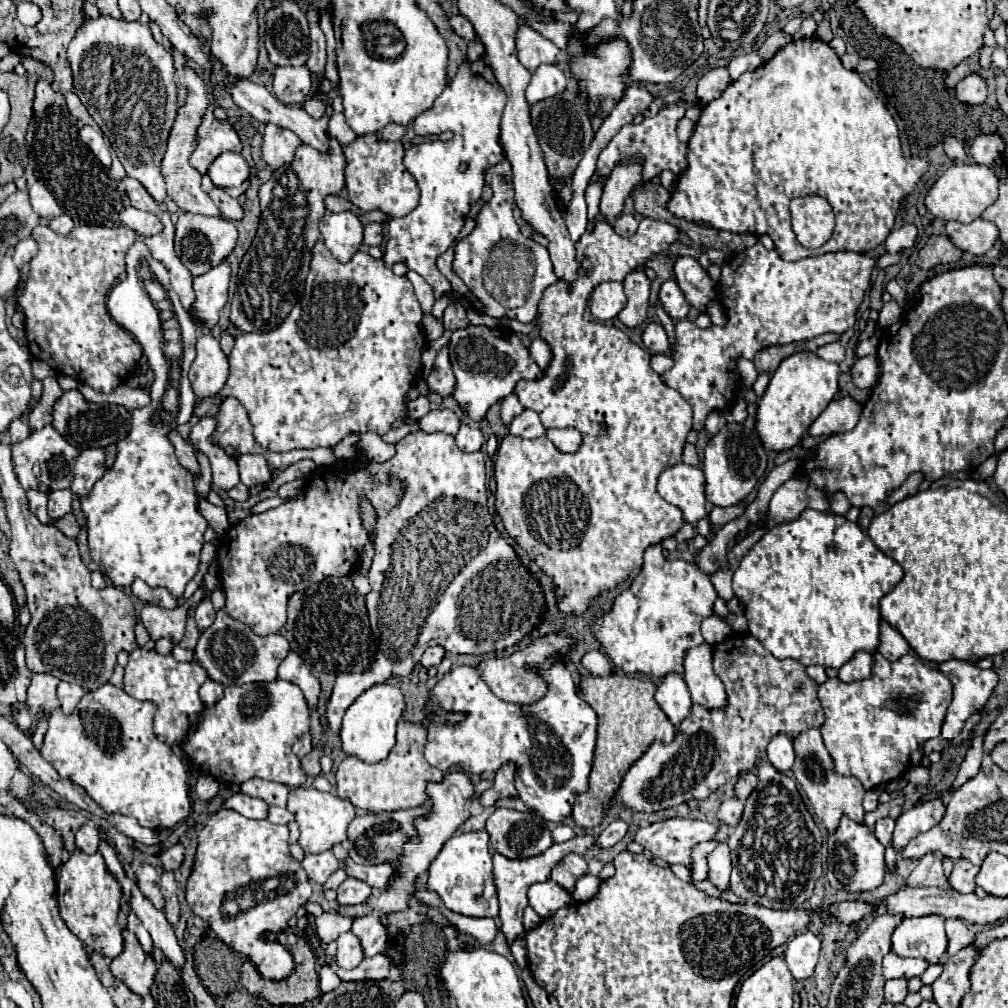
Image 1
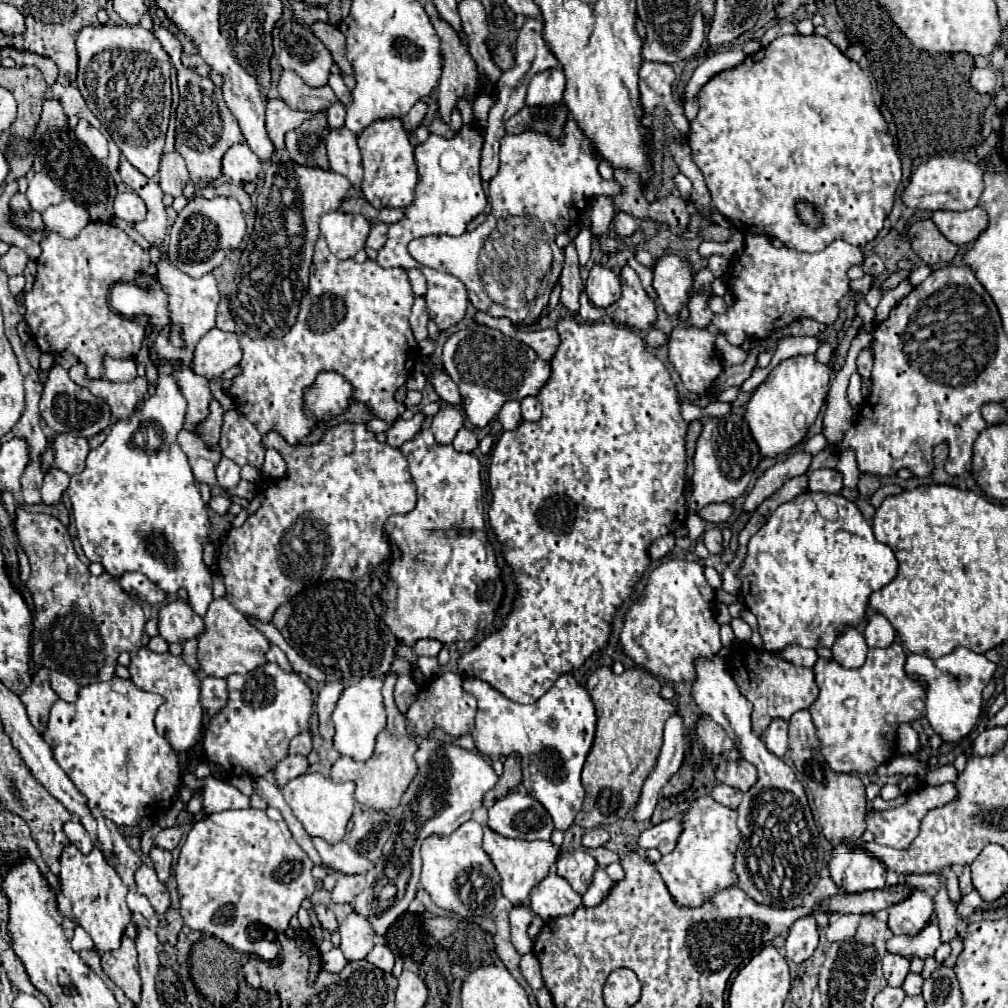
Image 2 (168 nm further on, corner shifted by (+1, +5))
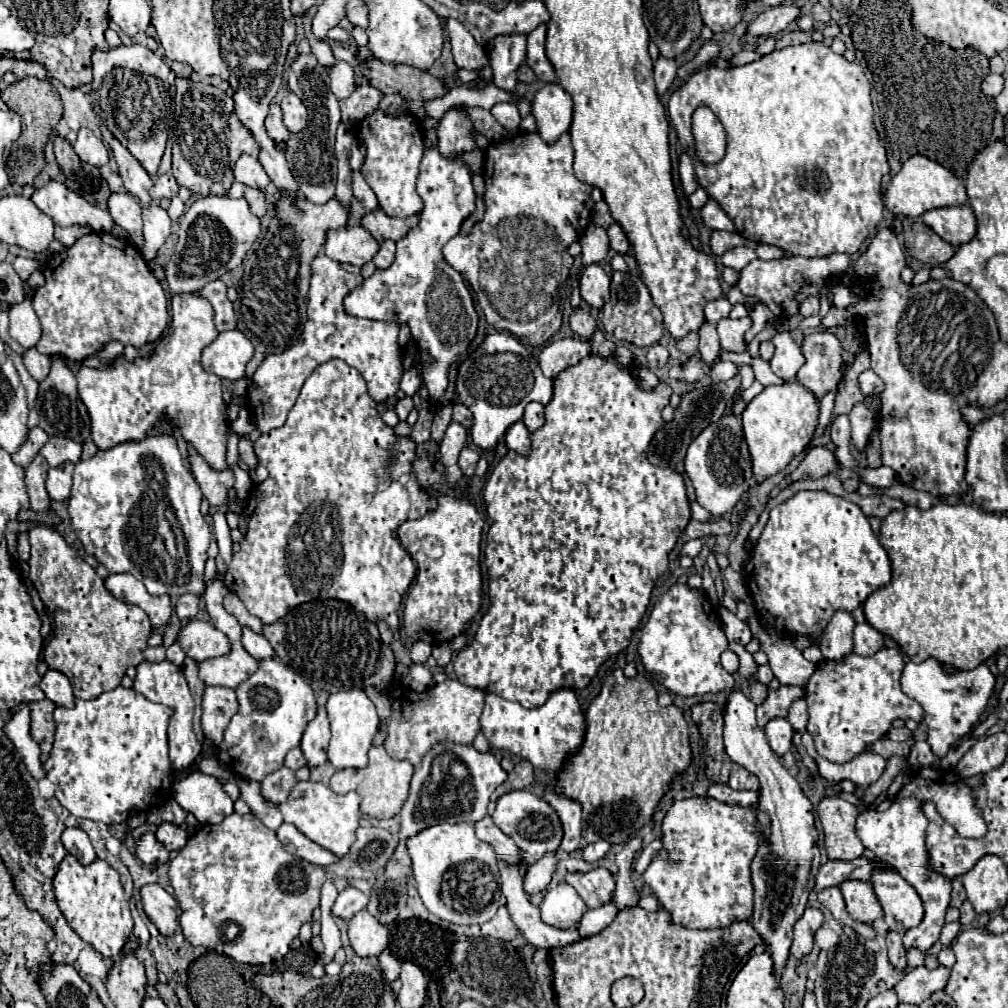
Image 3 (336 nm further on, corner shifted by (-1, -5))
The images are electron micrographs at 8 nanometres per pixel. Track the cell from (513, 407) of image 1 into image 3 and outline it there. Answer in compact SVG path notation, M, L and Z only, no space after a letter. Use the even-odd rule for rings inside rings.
M516 421L508 427L506 445L508 445L508 449L522 453L522 455L530 453L530 431L526 429L526 425L522 421Z

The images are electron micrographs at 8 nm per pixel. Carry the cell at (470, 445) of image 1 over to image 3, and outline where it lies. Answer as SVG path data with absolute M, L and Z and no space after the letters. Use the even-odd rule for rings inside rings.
M464 447L462 453L460 453L460 459L458 459L458 465L462 469L462 473L466 477L472 477L474 475L474 469L476 469L476 463L478 463L480 455L476 451L472 451L470 447Z

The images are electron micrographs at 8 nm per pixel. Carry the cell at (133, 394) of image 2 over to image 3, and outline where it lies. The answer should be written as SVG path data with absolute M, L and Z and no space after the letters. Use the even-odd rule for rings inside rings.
M178 293L172 295L172 323L168 329L168 335L164 335L162 341L158 341L154 353L144 359L136 359L134 363L128 363L124 357L108 365L106 369L88 369L80 367L76 373L78 381L78 393L90 413L92 419L92 441L98 449L110 449L124 441L140 441L146 437L146 431L154 427L160 421L160 413L166 413L168 419L182 431L182 437L186 443L200 453L212 469L226 469L226 435L228 435L228 419L226 419L226 405L222 401L222 389L220 389L220 377L204 373L200 365L200 353L206 345L216 341L218 331L214 327L214 309L204 301L204 297L196 293Z

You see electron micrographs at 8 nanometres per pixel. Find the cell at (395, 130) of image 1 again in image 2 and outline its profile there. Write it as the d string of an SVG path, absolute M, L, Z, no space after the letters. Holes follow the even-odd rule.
M418 101L410 111L408 111L408 115L406 117L402 117L402 123L404 123L404 127L406 127L406 131L412 131L412 129L416 129L422 121L424 121L424 117L426 117L426 111L428 111L428 103L424 103L424 101Z

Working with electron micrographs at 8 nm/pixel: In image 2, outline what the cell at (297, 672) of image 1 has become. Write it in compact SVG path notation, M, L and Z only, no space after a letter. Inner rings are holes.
M270 643L270 649L268 649L268 653L266 653L266 659L268 659L268 661L278 663L284 671L292 671L292 667L290 667L290 663L288 663L288 659L286 659L284 651L282 651L282 649L278 649L278 647L276 647L276 645L272 645L272 643Z

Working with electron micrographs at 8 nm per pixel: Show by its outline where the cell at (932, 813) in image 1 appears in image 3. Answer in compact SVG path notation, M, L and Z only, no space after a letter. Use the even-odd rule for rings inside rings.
M922 769L918 771L910 783L896 795L892 807L884 813L878 811L864 811L856 819L856 835L864 843L866 849L876 853L878 859L886 861L888 865L894 865L896 871L918 891L922 903L924 903L924 921L908 929L904 933L904 949L920 949L922 953L930 951L934 943L940 939L940 931L944 925L944 913L950 903L950 879L944 879L942 875L930 871L928 867L928 853L926 853L926 815L922 813L924 801L932 801L936 809L940 809L940 815L958 831L958 833L986 833L986 823L980 815L980 811L972 803L970 787L960 781L960 777L954 771L942 771L942 769Z

